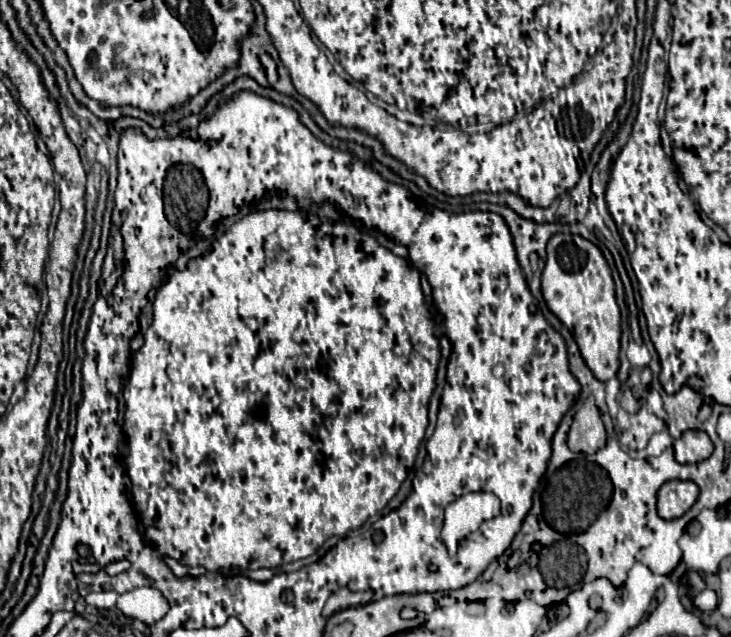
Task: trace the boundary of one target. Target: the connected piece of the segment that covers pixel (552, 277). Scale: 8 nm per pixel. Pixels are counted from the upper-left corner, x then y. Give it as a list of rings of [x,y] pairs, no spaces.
[[[556,233],[546,247],[546,267],[542,271],[542,295],[550,311],[572,331],[580,353],[586,365],[598,379],[612,379],[618,371],[618,353],[620,353],[620,309],[616,300],[612,271],[602,255],[602,251],[588,239],[574,233]]]

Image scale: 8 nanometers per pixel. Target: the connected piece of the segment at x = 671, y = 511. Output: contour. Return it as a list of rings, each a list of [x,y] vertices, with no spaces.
[[[668,481],[658,491],[658,515],[662,519],[682,517],[698,499],[698,485],[692,481]]]

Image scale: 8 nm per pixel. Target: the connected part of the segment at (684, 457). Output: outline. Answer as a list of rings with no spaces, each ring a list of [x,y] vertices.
[[[684,431],[674,443],[674,451],[678,463],[700,463],[712,455],[714,445],[706,431]]]

